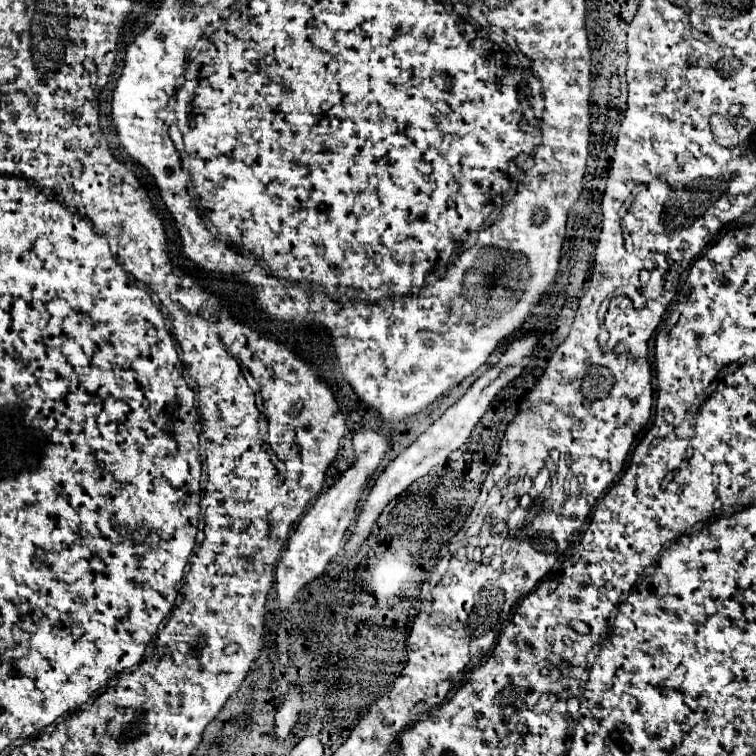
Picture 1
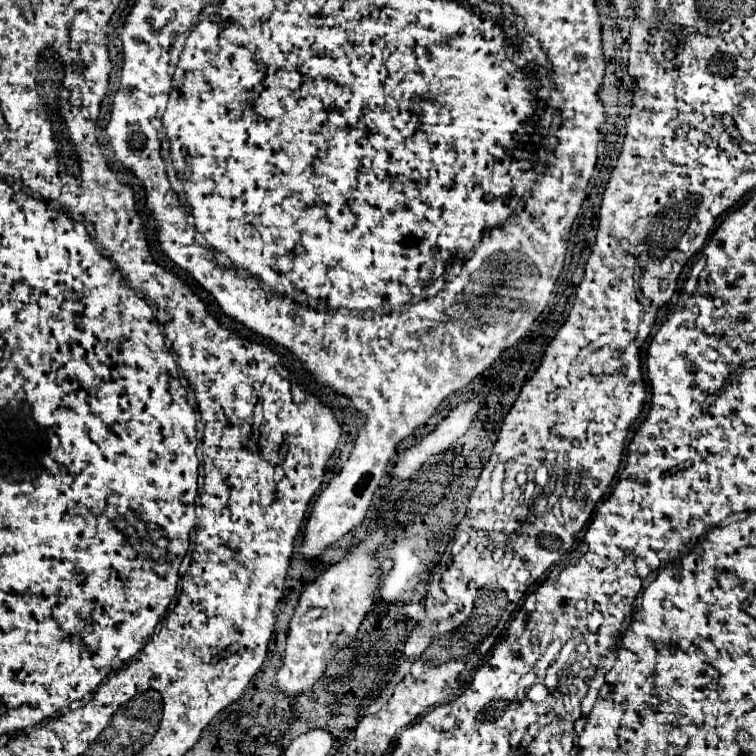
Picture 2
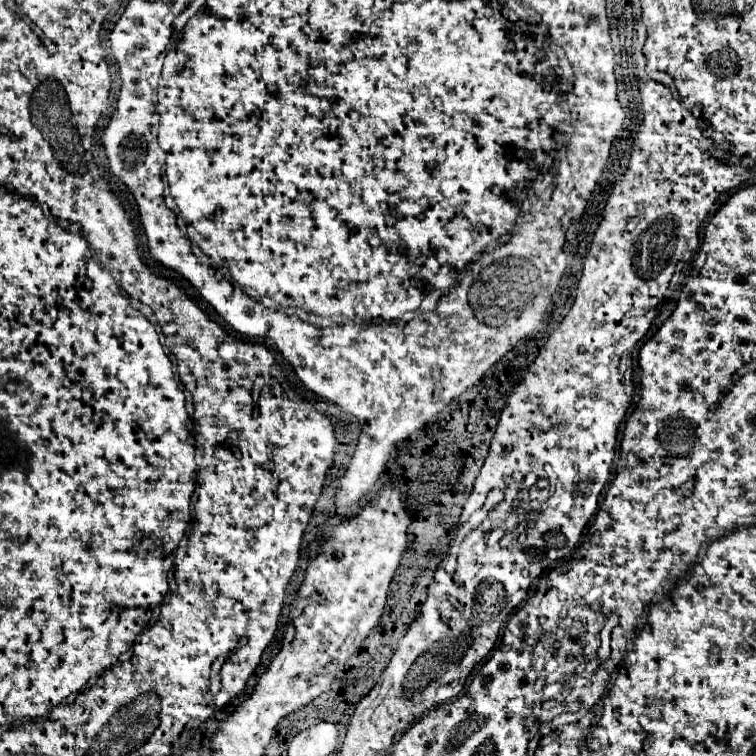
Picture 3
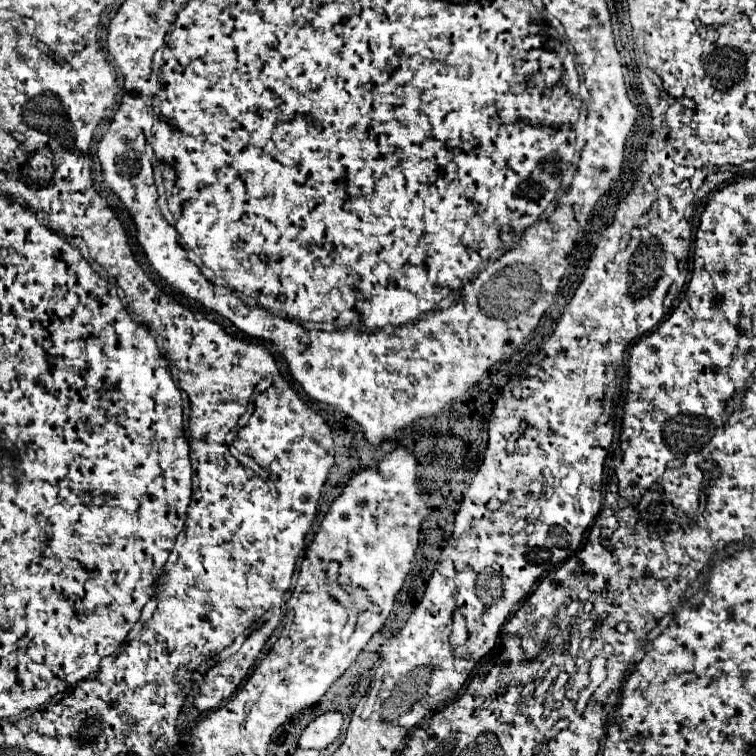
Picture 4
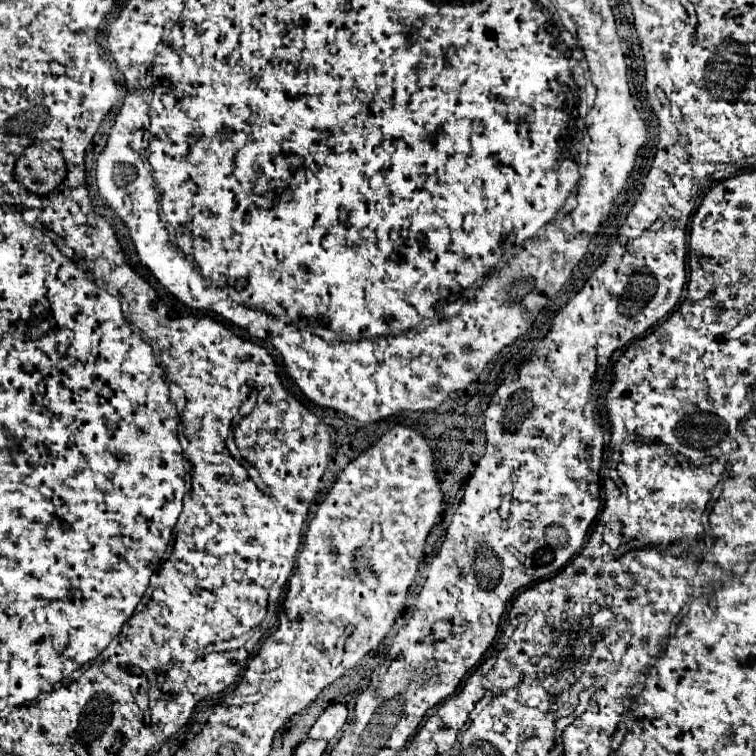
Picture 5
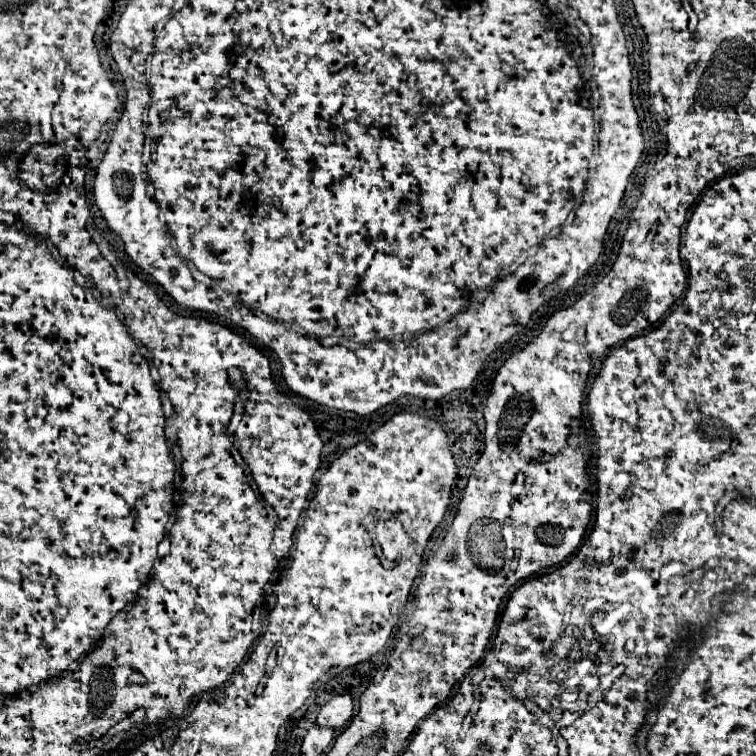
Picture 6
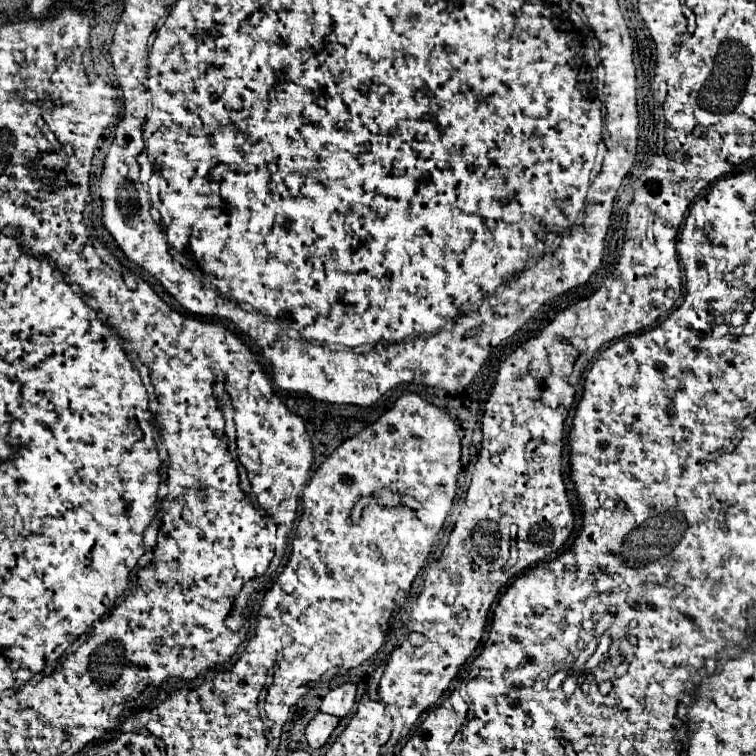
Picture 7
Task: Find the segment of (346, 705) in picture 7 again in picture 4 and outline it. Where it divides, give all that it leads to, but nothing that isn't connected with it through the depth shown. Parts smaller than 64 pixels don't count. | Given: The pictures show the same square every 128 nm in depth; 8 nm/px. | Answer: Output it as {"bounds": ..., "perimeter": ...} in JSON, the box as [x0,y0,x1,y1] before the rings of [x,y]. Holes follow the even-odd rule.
{"bounds":[298,710,344,750],"perimeter":[[[336,710],[326,712],[322,716],[318,716],[314,722],[310,722],[298,744],[300,748],[316,748],[316,750],[324,750],[326,746],[330,746],[342,732],[342,724],[344,724],[344,716]]]}

